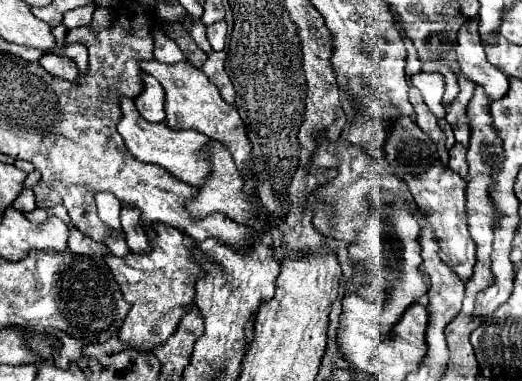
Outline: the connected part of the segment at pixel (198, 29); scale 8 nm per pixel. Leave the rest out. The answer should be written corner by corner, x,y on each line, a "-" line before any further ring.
193,21
191,37
195,39
197,47
199,47
199,49
203,49
205,53
211,53
211,51
213,51
213,49
211,49
211,45
209,45
209,41
207,41
207,29
205,29
205,25
203,25
201,21

